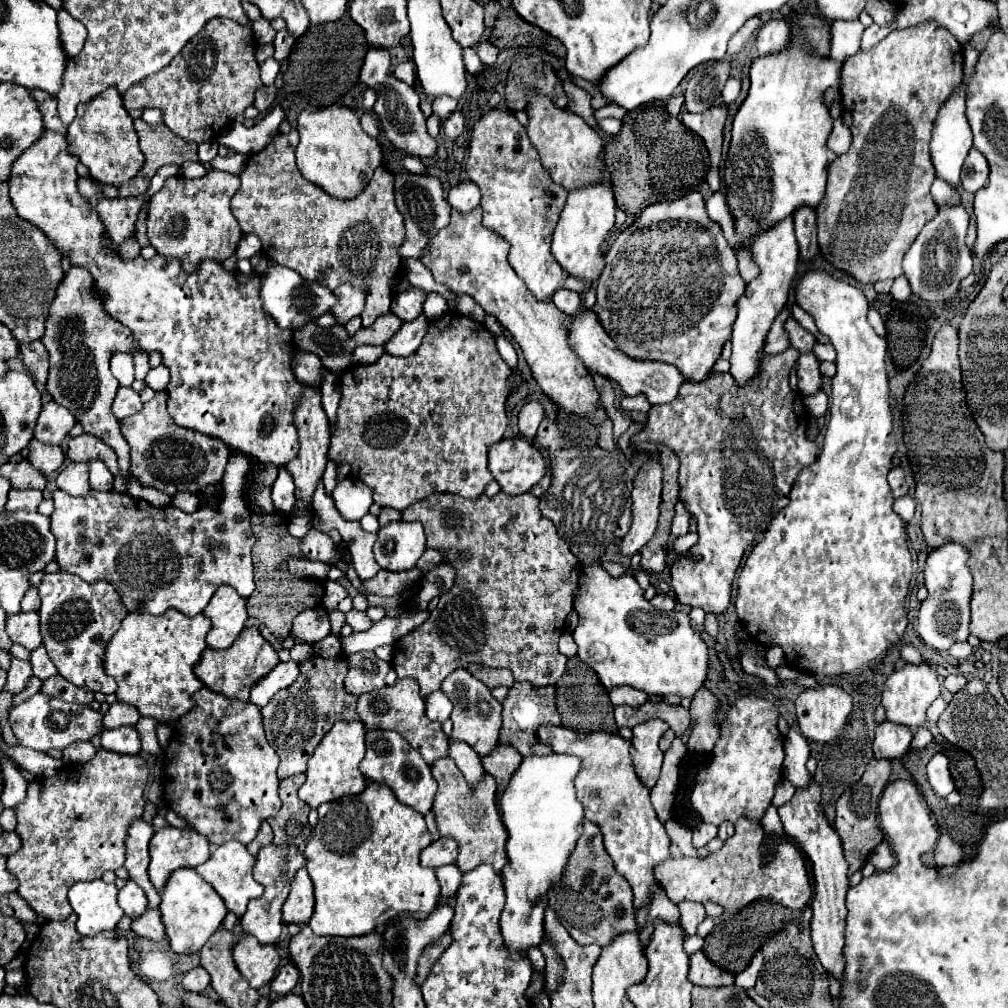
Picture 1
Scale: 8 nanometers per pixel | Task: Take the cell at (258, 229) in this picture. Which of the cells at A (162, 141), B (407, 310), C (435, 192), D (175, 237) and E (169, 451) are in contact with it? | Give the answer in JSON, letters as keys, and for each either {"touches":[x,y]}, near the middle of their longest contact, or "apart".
{"A":"apart","B":{"touches":[391,302]},"C":{"touches":[399,214]},"D":{"touches":[230,208]},"E":"apart"}

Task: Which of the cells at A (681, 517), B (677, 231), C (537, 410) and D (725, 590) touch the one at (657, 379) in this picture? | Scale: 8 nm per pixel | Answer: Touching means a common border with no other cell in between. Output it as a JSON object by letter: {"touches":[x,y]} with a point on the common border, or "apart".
{"A":"apart","B":{"touches":[631,357]},"C":"apart","D":{"touches":[672,400]}}

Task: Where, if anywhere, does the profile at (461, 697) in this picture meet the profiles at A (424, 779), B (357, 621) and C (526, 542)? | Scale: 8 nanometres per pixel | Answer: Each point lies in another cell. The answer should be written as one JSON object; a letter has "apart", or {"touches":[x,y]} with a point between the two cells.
{"A":"apart","B":"apart","C":{"touches":[450,673]}}

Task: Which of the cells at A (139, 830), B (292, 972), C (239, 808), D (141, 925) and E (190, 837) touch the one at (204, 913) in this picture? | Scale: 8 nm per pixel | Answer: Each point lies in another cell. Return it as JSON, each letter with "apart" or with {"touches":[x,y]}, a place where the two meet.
{"A":{"touches":[160,900]},"B":"apart","C":"apart","D":{"touches":[163,924]},"E":{"touches":[172,872]}}

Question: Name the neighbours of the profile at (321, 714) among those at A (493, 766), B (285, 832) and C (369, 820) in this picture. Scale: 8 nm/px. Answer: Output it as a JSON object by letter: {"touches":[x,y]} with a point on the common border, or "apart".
{"A":"apart","B":{"touches":[292,775]},"C":"apart"}

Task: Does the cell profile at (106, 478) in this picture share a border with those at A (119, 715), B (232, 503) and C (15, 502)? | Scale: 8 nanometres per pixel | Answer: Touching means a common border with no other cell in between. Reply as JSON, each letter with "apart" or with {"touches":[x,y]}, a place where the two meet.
{"A":"apart","B":{"touches":[102,490]},"C":"apart"}

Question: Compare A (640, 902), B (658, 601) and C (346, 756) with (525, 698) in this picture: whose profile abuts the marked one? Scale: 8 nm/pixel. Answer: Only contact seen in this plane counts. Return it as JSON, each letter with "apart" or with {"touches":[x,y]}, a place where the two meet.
{"A":{"touches":[542,740]},"B":"apart","C":"apart"}

